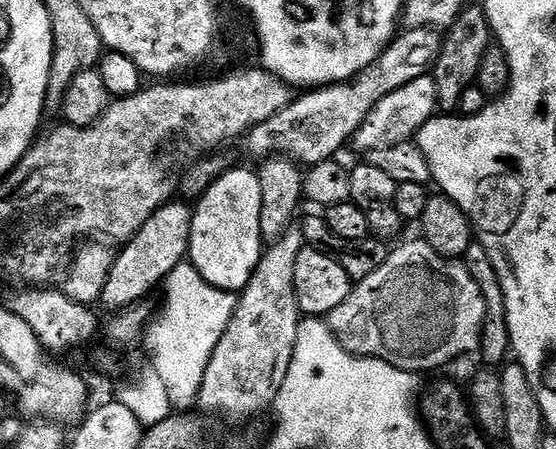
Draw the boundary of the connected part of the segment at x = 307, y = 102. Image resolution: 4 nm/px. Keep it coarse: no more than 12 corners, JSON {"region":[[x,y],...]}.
{"region":[[434,29],[401,32],[354,83],[248,130],[256,157],[331,161],[386,95],[427,74]]}

